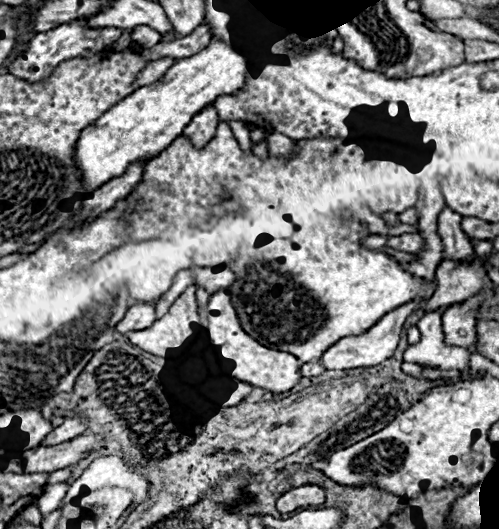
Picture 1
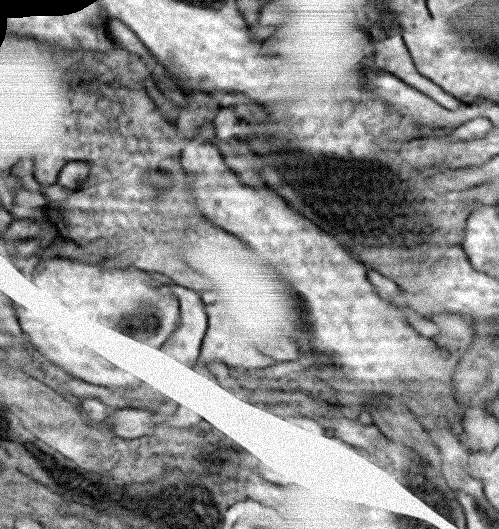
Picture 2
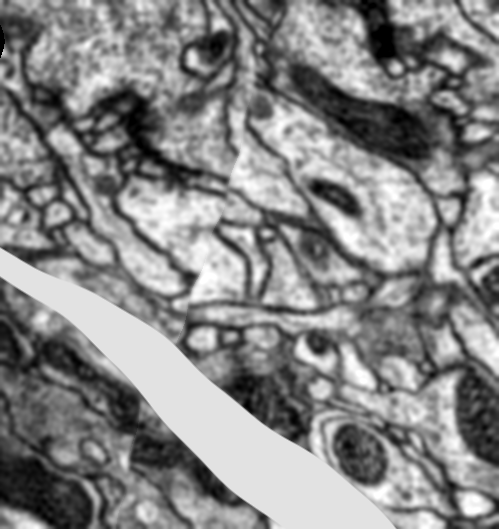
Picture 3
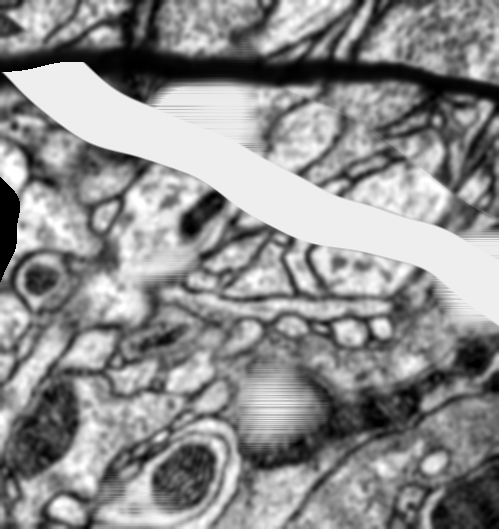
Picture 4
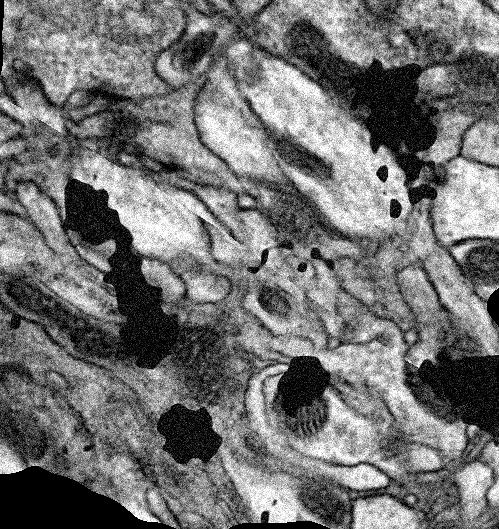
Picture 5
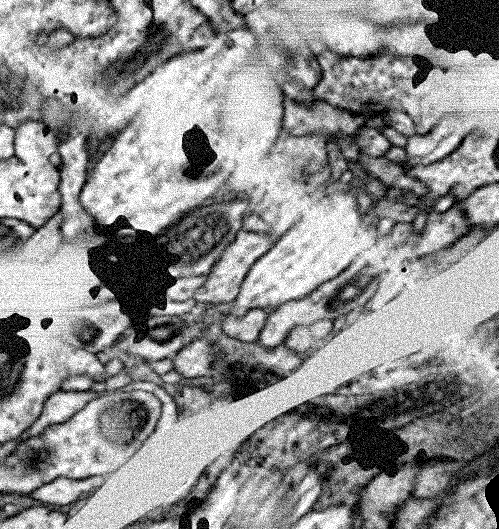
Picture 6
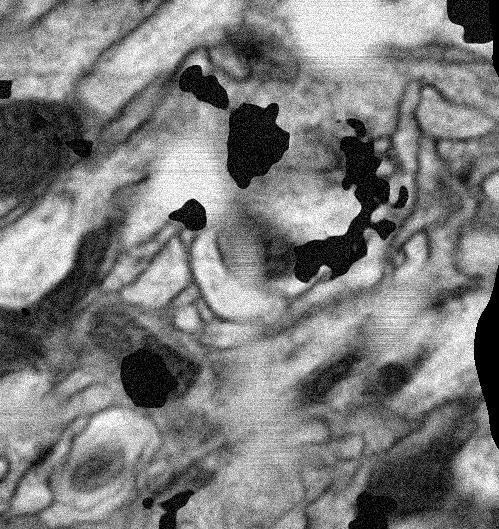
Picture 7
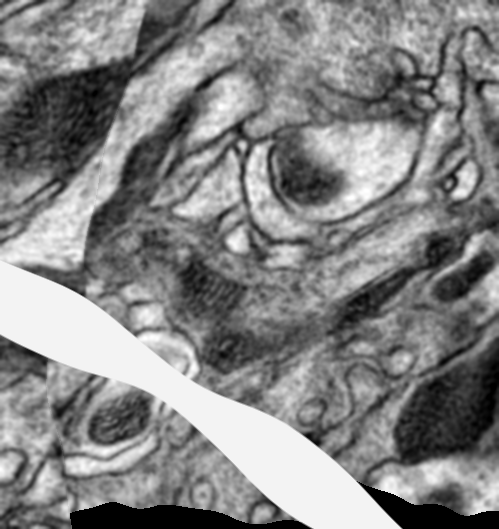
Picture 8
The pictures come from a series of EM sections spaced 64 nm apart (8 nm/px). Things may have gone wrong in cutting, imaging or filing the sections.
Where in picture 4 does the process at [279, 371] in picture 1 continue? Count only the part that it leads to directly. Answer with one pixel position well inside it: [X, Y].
[297, 260]

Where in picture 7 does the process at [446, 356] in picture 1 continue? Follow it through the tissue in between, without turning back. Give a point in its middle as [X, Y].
[418, 250]

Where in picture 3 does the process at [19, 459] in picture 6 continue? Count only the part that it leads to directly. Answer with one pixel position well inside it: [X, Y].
[404, 485]

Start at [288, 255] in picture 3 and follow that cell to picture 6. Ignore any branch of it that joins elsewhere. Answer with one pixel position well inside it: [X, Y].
[226, 277]

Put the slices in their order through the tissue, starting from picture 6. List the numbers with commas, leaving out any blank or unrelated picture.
6, 5, 3, 4, 2, 8, 7, 1

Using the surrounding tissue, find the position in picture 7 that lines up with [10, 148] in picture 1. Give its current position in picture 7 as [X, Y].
[5, 105]

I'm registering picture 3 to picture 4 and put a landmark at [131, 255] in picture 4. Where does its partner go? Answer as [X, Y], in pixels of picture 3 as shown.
[421, 259]

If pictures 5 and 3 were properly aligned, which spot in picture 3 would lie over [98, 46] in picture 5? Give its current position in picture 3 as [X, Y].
[124, 47]

